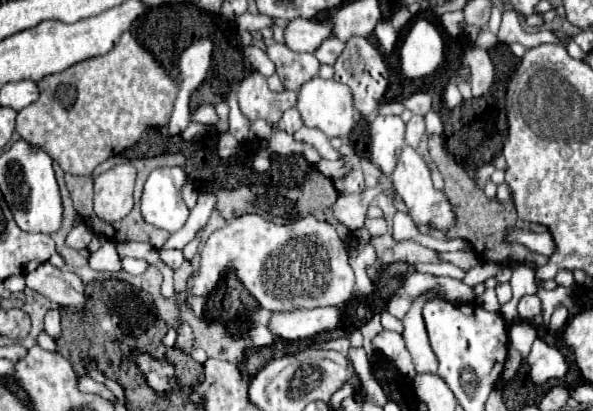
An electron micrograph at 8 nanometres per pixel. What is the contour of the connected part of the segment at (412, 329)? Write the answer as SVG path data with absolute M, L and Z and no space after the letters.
M437 289L419 295L417 299L413 299L411 309L403 317L403 339L405 339L407 351L413 357L417 373L435 373L437 371L437 357L425 335L427 331L425 331L425 323L423 323L423 315L421 315L425 303L429 303L435 297L441 297L441 293Z

